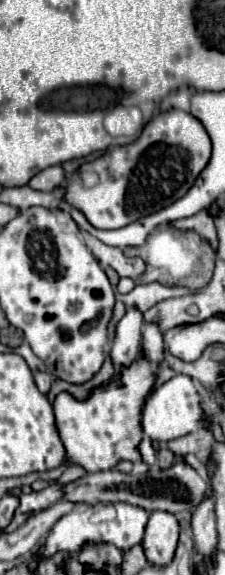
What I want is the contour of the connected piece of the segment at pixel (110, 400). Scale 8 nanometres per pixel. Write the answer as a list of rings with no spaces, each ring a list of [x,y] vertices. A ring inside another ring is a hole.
[[[148,324],[142,336],[142,366],[120,370],[110,382],[92,388],[86,400],[76,400],[70,392],[60,392],[52,404],[56,428],[64,442],[66,456],[74,464],[80,464],[86,472],[102,472],[114,468],[118,462],[142,462],[140,442],[142,442],[142,412],[152,388],[156,384],[156,372],[164,358],[162,332],[156,324]]]

